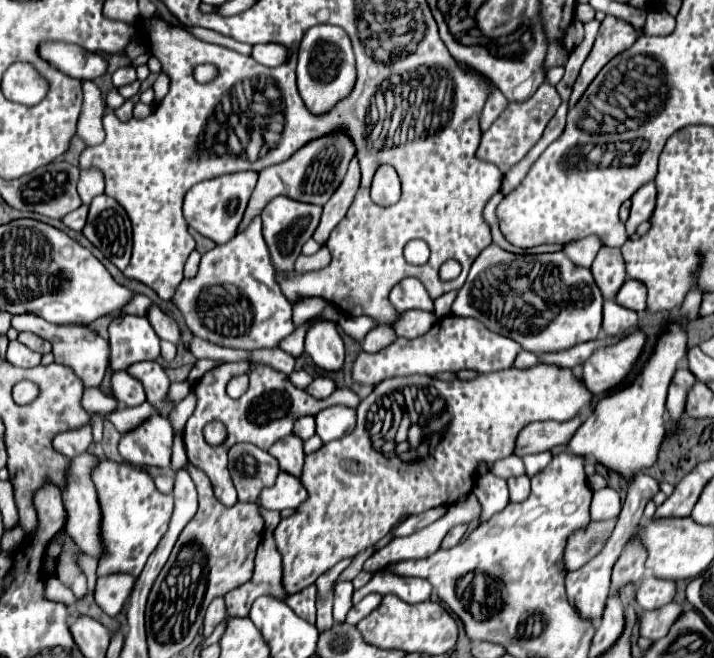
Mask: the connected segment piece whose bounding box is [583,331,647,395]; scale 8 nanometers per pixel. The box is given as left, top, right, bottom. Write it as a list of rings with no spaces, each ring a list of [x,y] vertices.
[[[643,331],[631,333],[623,337],[617,345],[599,349],[585,361],[583,381],[593,395],[605,395],[613,387],[617,387],[631,373],[633,365],[639,359],[647,343],[647,335]]]

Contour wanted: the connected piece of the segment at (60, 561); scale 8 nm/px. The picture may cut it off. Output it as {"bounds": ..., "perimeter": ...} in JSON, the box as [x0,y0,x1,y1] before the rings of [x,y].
{"bounds":[47,527,87,597],"perimeter":[[[65,527],[59,529],[59,533],[47,543],[51,545],[53,541],[59,541],[61,543],[61,553],[57,557],[57,579],[67,585],[75,597],[83,597],[87,593],[87,579],[85,579],[85,573],[81,571],[79,567],[79,557],[81,557],[81,549],[75,547],[75,543],[71,541],[71,537],[67,537],[65,533]]]}

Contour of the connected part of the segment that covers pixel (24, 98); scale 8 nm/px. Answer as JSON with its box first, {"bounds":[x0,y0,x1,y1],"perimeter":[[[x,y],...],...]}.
{"bounds":[1,62,49,105],"perimeter":[[[15,62],[5,71],[1,89],[9,101],[35,105],[47,95],[49,85],[45,77],[39,77],[39,71],[32,64]]]}

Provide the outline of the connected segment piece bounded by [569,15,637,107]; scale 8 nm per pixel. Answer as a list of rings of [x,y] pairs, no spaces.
[[[607,15],[603,19],[601,29],[599,29],[597,39],[595,39],[595,45],[593,45],[589,57],[585,59],[585,63],[581,67],[581,73],[579,73],[579,77],[577,77],[575,85],[573,85],[573,93],[569,97],[569,107],[577,105],[579,97],[585,93],[585,89],[597,77],[597,73],[617,53],[623,53],[625,49],[629,49],[635,43],[635,39],[637,39],[637,33],[627,21],[611,17],[611,15]]]

